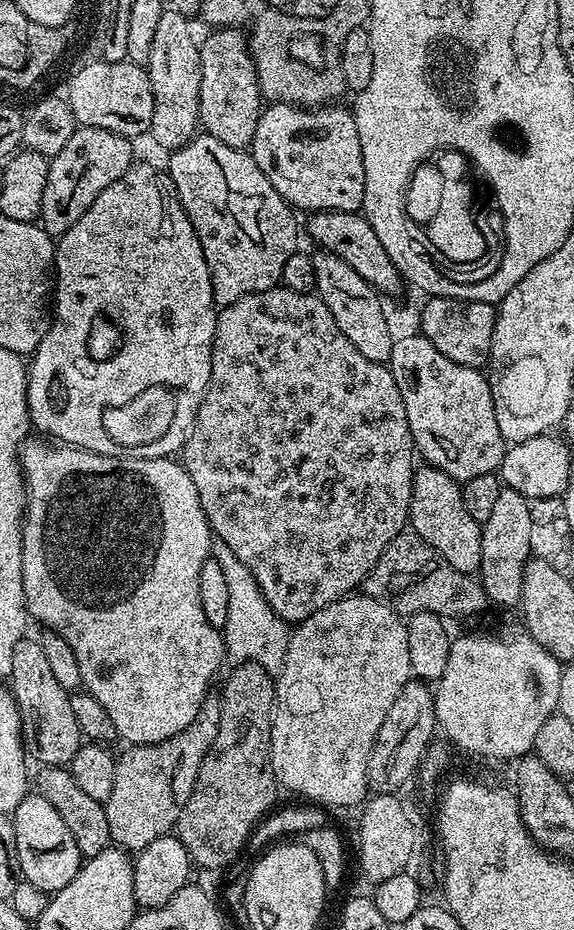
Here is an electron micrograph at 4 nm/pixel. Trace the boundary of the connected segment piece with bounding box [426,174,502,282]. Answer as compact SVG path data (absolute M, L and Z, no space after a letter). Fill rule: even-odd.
M451 174L445 175L444 189L442 190L442 206L432 221L426 226L426 240L433 249L436 248L452 264L472 264L472 268L447 269L448 276L462 282L482 282L494 270L500 261L502 251L499 243L488 248L488 240L476 221L476 208L472 205L472 192L464 180L455 180ZM436 247L436 248L435 248Z

